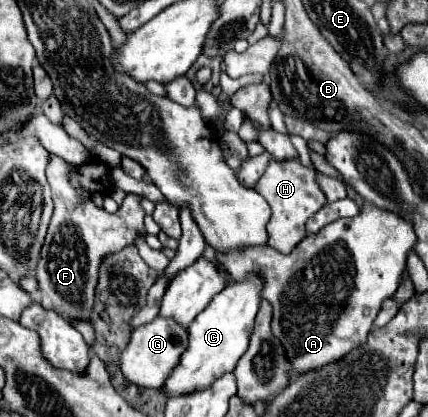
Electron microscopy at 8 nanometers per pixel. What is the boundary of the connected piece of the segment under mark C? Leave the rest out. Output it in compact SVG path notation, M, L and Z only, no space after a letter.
M249 273L243 281L233 281L221 293L217 293L209 307L195 317L195 321L189 325L189 349L183 353L177 369L163 385L167 397L191 393L193 389L205 389L205 385L211 385L217 377L235 369L237 361L247 351L253 321L261 305L261 291L261 277L257 273Z

